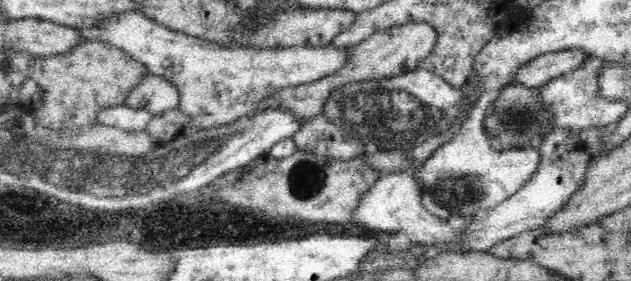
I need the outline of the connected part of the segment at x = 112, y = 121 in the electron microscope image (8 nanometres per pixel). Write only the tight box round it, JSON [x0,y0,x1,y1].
[98,105,152,131]

